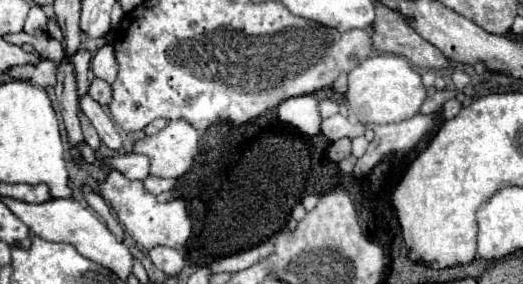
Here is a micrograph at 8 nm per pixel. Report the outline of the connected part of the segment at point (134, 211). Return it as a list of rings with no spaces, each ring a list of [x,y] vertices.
[[[111,171],[105,181],[99,183],[101,197],[115,211],[119,221],[123,221],[127,233],[145,249],[153,249],[157,245],[165,245],[171,249],[183,249],[185,241],[191,235],[191,219],[187,215],[187,207],[183,199],[171,199],[167,203],[157,203],[151,193],[143,189],[141,181],[131,181],[123,177],[119,171]]]

